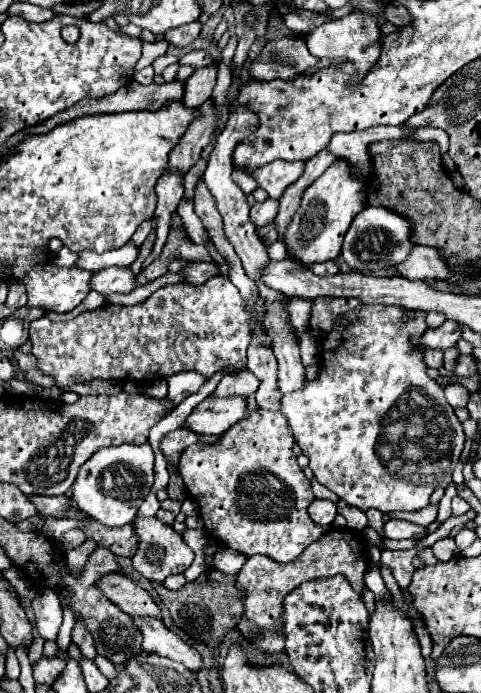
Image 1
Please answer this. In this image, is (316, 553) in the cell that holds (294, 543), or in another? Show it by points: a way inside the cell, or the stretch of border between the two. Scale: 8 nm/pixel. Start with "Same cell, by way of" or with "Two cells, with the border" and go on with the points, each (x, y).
Two cells, with the border (270, 557), (282, 563), (294, 561), (296, 557), (302, 554), (306, 547), (312, 545), (314, 541), (318, 541), (330, 529)

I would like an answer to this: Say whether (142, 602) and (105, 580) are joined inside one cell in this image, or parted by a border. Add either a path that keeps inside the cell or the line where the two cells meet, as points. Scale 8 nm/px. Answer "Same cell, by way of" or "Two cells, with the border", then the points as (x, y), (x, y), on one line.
Same cell, by way of (111, 592)

